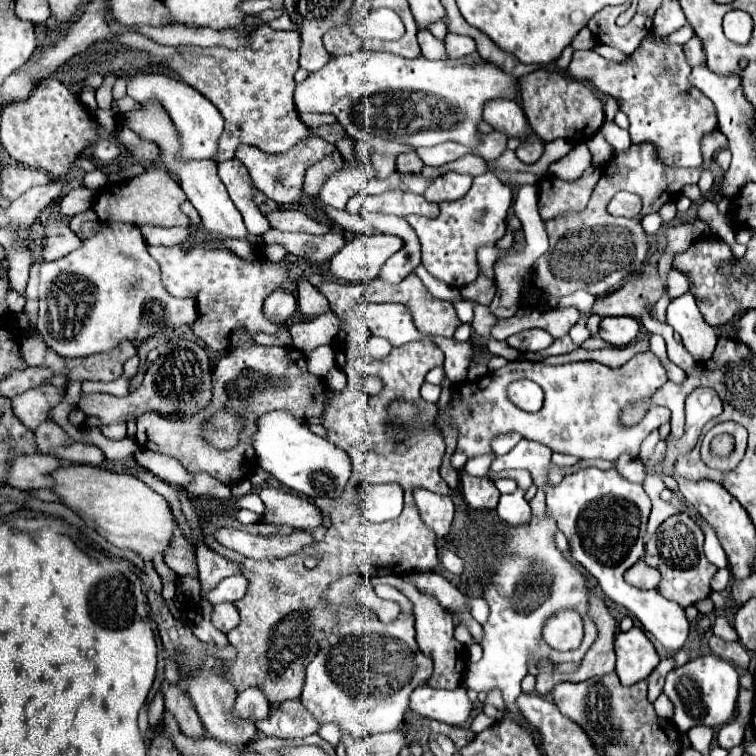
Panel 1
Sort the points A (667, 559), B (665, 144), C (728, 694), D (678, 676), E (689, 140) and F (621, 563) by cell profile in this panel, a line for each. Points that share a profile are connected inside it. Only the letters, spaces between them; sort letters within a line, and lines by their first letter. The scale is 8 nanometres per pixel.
A
B E
C D
F

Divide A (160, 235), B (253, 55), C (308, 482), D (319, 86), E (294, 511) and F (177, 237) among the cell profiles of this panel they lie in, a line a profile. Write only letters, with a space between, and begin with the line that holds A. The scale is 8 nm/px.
A F
B
C
D
E

